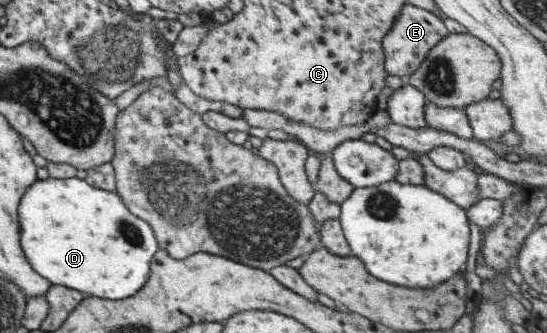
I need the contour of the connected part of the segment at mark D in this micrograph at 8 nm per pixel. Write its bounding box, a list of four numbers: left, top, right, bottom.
[19,177,158,300]

